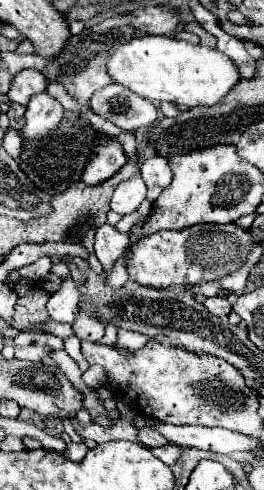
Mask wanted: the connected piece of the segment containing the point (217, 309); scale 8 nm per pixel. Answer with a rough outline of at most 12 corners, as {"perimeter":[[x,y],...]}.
{"perimeter":[[225,296],[207,298],[213,316],[227,316],[231,304]]}

